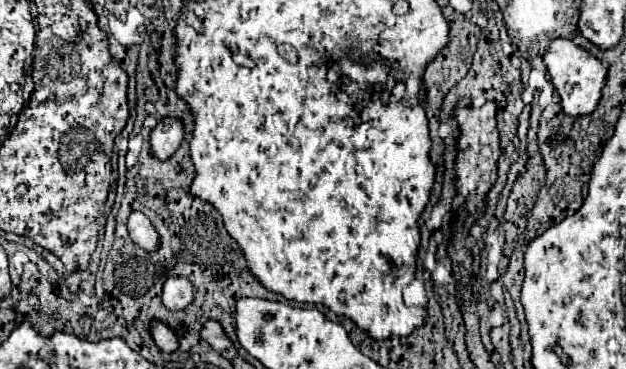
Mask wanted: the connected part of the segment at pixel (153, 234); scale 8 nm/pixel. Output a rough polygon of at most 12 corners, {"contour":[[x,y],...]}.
{"contour":[[142,212],[130,214],[128,232],[138,248],[156,252],[158,232]]}

